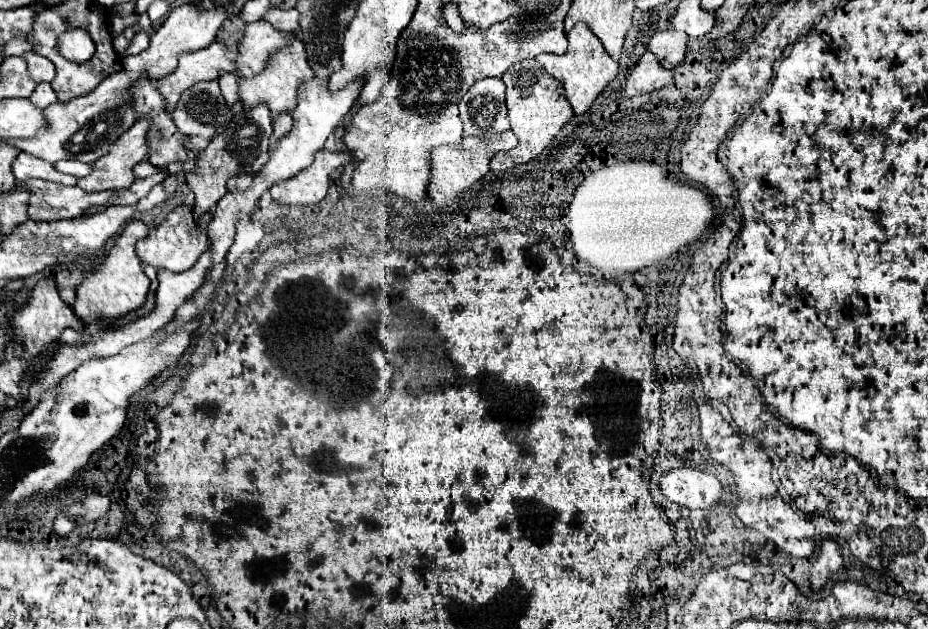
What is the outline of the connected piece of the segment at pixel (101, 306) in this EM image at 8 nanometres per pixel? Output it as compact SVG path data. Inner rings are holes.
M138 220L128 222L124 232L116 240L116 246L108 252L106 260L92 274L88 274L88 278L78 286L74 314L82 322L112 322L138 310L144 304L150 280L144 274L134 248L136 248L136 242L146 236L146 232L148 232L146 224Z

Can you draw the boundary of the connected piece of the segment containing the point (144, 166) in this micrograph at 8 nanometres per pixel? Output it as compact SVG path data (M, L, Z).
M148 160L146 162L140 162L138 166L134 166L134 174L138 176L138 178L148 178L148 176L154 176L154 174L158 174L160 170L156 168L156 166L152 166Z

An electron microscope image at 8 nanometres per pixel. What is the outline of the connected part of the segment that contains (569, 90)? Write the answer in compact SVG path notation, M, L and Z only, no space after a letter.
M576 24L570 32L568 32L568 50L562 56L554 56L554 54L538 54L536 60L548 70L548 74L552 74L564 90L564 98L570 102L570 106L574 108L574 112L580 116L584 114L594 100L606 90L606 86L610 82L614 82L618 78L618 62L614 62L610 58L610 54L604 50L602 42L588 30L586 24Z

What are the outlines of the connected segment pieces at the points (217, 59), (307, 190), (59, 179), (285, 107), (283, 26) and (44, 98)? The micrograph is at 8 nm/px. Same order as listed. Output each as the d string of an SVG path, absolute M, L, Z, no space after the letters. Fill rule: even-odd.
M214 40L210 46L206 46L202 50L182 54L178 58L178 68L172 74L168 74L156 82L156 88L166 98L166 110L174 112L176 102L186 88L190 88L202 80L218 80L220 70L238 72L236 62L232 62L226 56L226 52L228 52L226 42Z
M320 150L316 154L316 160L306 170L302 170L288 182L282 182L282 184L276 184L270 188L272 202L276 202L276 204L306 204L306 206L318 204L328 192L330 174L334 170L346 166L348 162L352 162L352 156L348 152L332 154L326 150Z
M20 152L18 158L14 160L14 176L16 176L16 180L22 180L22 182L30 180L30 178L42 178L42 180L50 180L56 184L68 184L68 186L74 186L78 182L76 176L56 172L52 164L40 160L36 156L30 156L26 152Z
M292 40L290 46L286 50L282 50L282 54L274 54L274 62L270 62L270 66L262 74L258 74L254 78L248 78L248 80L246 78L242 80L240 100L246 108L266 104L272 114L284 114L284 112L290 114L296 108L298 86L306 78L314 78L314 70L308 62L308 54L304 50L304 44L300 40Z
M270 10L264 20L270 20L270 24L278 30L284 30L284 32L298 32L298 10Z
M38 84L36 90L34 90L34 94L30 96L30 100L32 100L36 106L40 106L40 108L48 108L48 106L54 104L58 98L56 98L56 94L54 94L54 90L52 90L50 84Z

